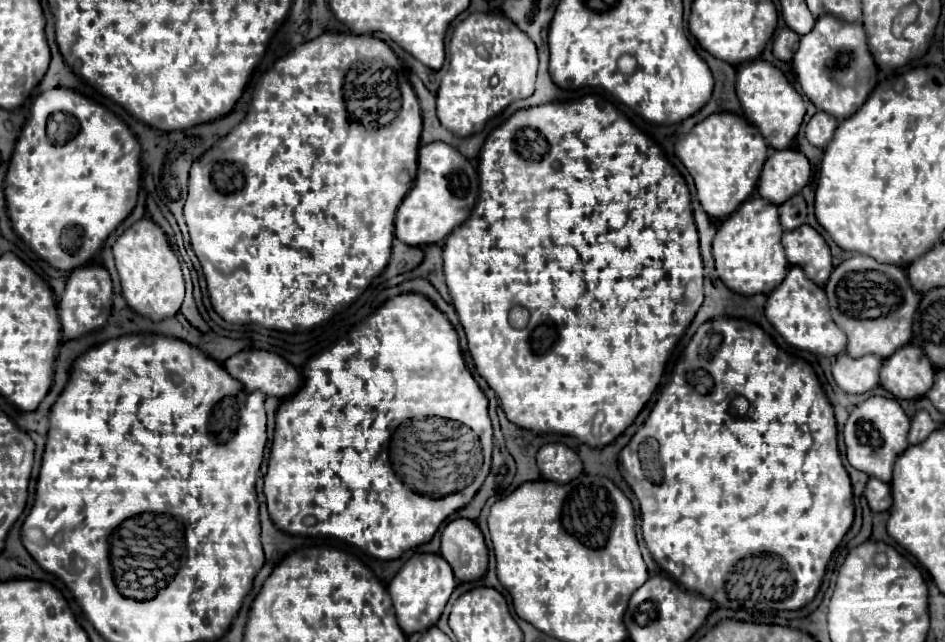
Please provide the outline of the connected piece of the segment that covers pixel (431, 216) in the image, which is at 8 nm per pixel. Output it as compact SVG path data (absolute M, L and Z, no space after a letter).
M441 141L421 145L415 185L405 195L395 215L397 239L417 247L443 243L443 239L471 215L477 193L479 193L477 171L457 149Z

